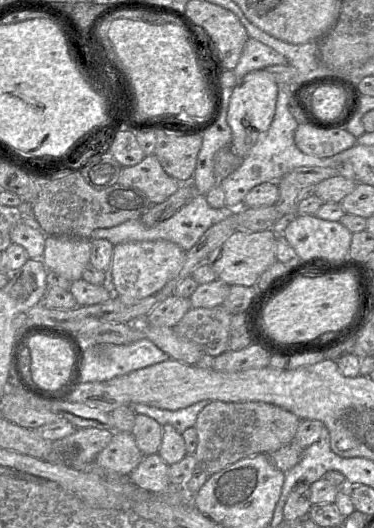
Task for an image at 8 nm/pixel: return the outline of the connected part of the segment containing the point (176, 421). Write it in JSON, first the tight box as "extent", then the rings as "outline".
{"extent":[131,400,209,433],"outline":[[[202,400],[178,410],[159,409],[145,404],[134,404],[131,405],[131,408],[136,414],[143,414],[153,418],[161,426],[169,424],[179,433],[182,433],[187,428],[194,427],[198,413],[208,403],[209,401]]]}

